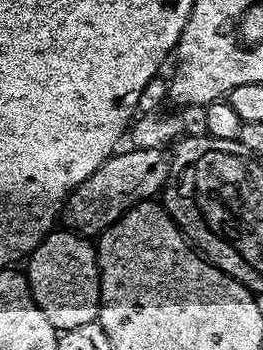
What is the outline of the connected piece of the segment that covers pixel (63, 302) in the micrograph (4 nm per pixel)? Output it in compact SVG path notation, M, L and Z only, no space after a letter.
M59 228L48 234L25 262L31 298L59 332L81 328L99 317L99 259L96 247L87 242L84 235Z

